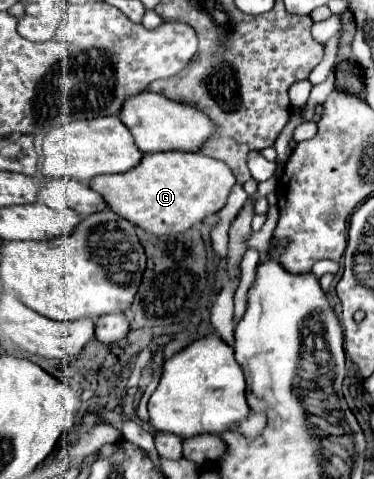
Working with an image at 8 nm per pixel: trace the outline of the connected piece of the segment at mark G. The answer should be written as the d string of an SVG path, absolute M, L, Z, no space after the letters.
M190 152L144 154L142 162L130 172L96 176L90 182L104 196L110 210L156 236L186 232L208 214L220 212L234 184L236 176L224 162Z

